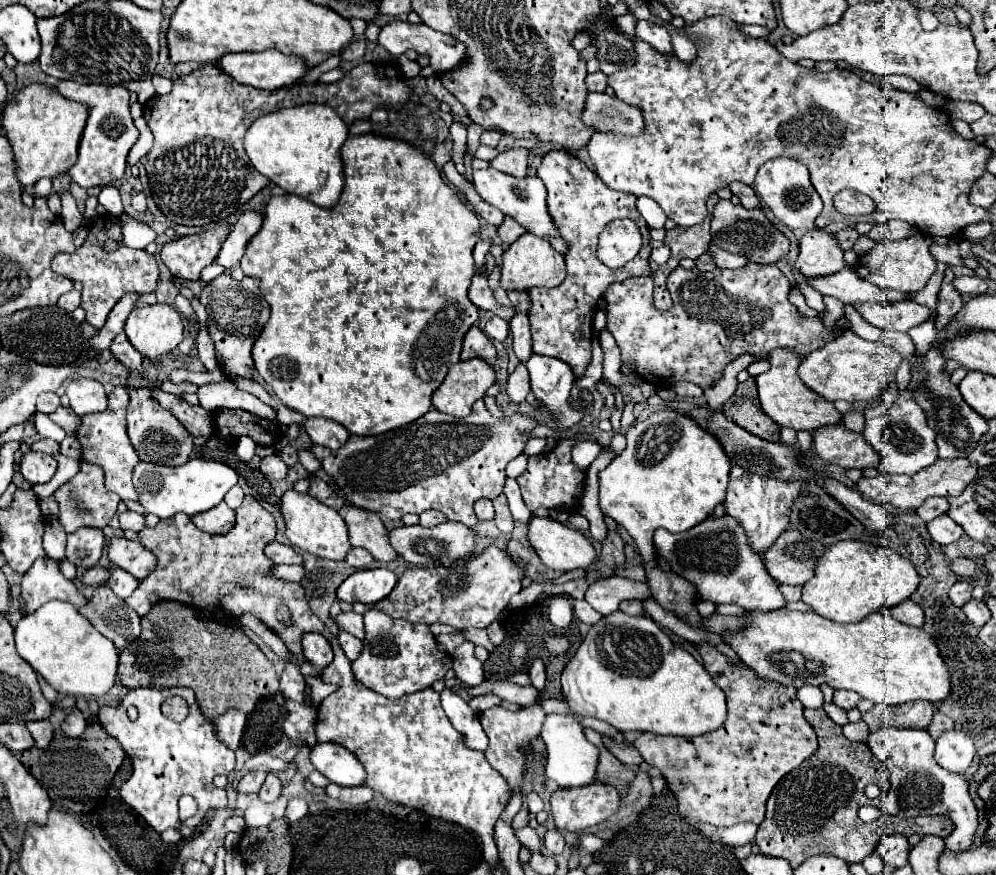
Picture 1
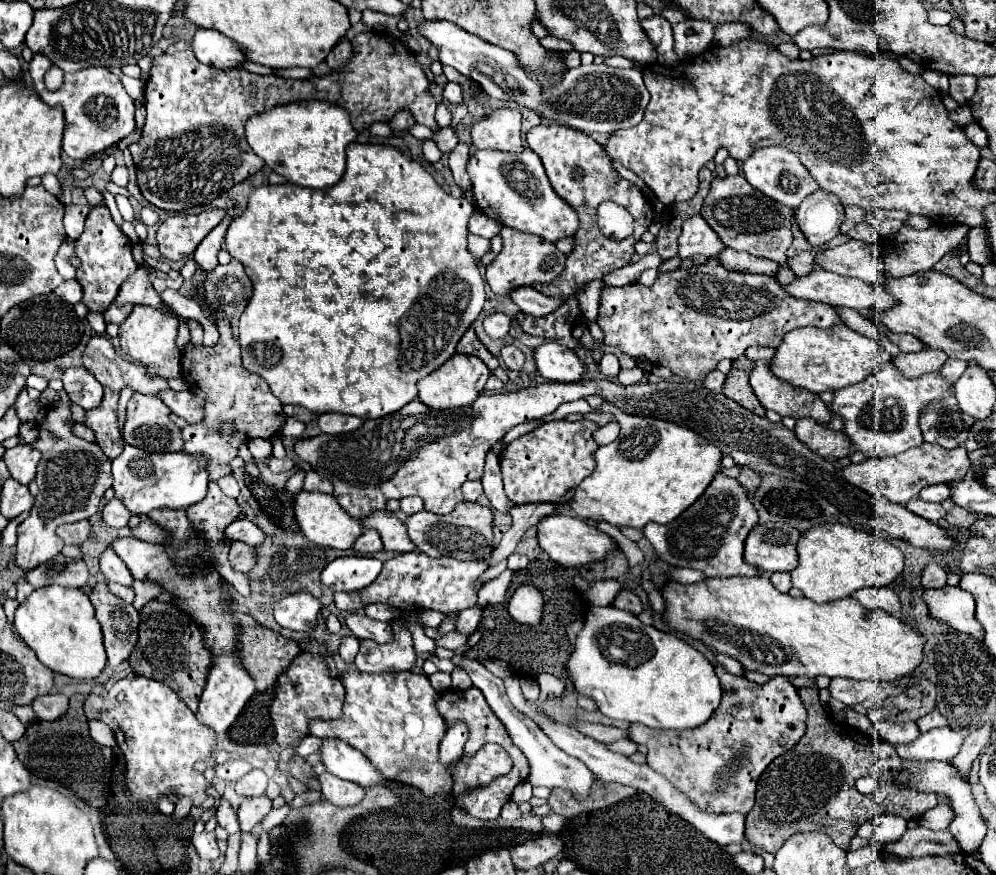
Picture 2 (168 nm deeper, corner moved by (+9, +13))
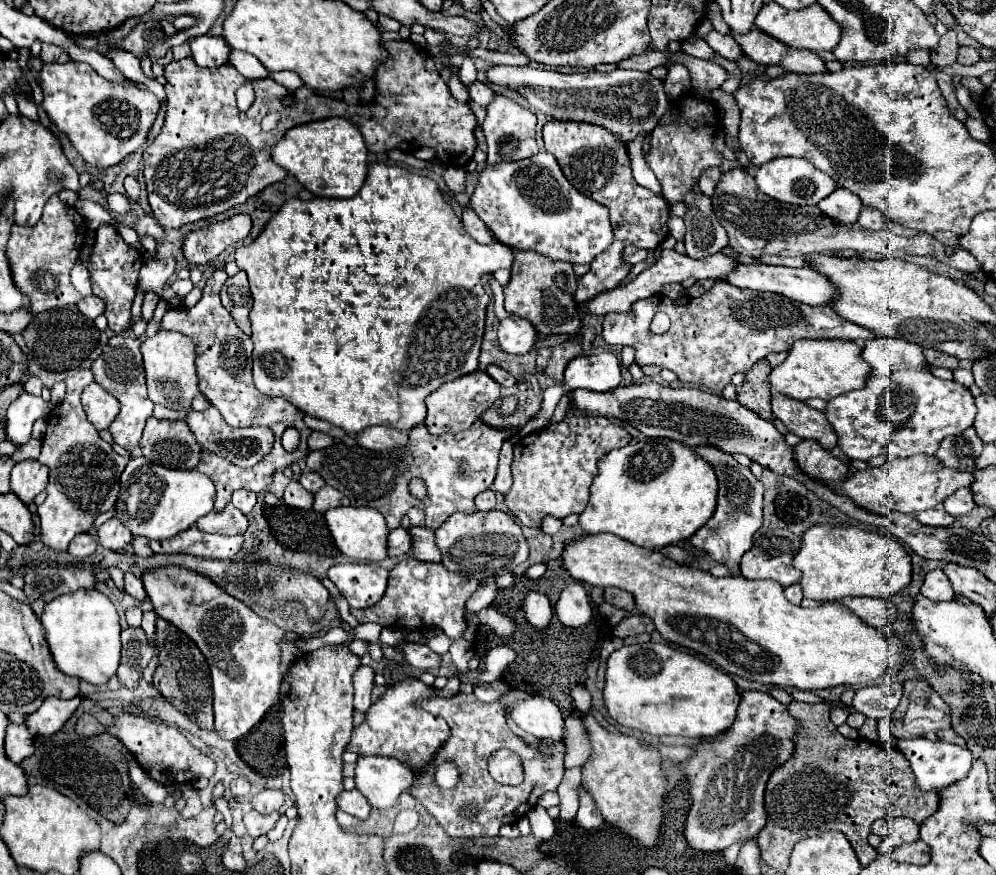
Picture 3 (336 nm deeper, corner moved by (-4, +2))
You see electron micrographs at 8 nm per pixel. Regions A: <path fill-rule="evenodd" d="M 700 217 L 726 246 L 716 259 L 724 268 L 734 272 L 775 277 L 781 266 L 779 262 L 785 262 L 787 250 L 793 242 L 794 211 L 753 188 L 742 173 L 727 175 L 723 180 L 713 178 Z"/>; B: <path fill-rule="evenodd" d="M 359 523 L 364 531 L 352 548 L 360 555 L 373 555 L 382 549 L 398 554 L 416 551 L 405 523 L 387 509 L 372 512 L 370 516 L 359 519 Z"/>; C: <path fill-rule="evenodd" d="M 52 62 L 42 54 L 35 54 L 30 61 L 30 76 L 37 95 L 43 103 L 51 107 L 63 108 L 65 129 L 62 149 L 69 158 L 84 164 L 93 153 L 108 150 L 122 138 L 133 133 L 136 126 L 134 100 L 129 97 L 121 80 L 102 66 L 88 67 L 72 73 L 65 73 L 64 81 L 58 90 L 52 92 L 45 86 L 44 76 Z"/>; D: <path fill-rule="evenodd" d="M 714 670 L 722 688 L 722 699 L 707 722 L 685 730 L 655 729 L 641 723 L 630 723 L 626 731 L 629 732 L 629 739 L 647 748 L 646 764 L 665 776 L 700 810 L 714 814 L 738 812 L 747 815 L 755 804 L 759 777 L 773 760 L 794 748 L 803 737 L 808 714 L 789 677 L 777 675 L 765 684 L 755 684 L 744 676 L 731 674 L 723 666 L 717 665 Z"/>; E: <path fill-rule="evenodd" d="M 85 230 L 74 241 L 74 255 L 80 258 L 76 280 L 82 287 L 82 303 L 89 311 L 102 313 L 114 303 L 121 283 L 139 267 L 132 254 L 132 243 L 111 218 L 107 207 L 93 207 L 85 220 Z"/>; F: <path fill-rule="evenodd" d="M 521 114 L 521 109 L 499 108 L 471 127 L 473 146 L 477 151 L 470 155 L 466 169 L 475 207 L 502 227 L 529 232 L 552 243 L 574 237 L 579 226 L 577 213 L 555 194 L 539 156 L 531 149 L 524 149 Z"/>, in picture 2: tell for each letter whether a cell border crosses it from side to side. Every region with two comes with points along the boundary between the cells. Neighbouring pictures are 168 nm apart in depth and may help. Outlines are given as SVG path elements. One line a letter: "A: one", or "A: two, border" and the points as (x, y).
A: two, border (726, 247), (733, 247), (739, 251), (747, 251), (753, 255), (775, 259), (778, 262)
B: two, border (364, 530), (372, 529), (380, 538), (382, 548)
C: one
D: one
E: one
F: two, border (477, 149), (511, 152), (518, 152), (524, 149)

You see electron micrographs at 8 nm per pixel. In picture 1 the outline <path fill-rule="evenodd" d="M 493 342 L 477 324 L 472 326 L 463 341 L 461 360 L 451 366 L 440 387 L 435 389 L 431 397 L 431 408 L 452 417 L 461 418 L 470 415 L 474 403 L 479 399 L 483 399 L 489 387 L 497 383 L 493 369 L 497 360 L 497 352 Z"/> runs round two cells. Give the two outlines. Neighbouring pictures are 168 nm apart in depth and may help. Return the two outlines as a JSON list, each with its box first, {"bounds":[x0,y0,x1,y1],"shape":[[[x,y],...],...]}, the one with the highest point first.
[{"bounds":[460,324,497,366],"shape":[[[474,324],[468,334],[465,335],[460,357],[461,361],[479,358],[486,361],[488,365],[495,366],[497,352],[493,342],[477,324]]]},{"bounds":[431,359,497,417],"shape":[[[483,359],[457,361],[431,397],[431,408],[452,417],[467,417],[474,403],[497,383],[493,366]]]}]

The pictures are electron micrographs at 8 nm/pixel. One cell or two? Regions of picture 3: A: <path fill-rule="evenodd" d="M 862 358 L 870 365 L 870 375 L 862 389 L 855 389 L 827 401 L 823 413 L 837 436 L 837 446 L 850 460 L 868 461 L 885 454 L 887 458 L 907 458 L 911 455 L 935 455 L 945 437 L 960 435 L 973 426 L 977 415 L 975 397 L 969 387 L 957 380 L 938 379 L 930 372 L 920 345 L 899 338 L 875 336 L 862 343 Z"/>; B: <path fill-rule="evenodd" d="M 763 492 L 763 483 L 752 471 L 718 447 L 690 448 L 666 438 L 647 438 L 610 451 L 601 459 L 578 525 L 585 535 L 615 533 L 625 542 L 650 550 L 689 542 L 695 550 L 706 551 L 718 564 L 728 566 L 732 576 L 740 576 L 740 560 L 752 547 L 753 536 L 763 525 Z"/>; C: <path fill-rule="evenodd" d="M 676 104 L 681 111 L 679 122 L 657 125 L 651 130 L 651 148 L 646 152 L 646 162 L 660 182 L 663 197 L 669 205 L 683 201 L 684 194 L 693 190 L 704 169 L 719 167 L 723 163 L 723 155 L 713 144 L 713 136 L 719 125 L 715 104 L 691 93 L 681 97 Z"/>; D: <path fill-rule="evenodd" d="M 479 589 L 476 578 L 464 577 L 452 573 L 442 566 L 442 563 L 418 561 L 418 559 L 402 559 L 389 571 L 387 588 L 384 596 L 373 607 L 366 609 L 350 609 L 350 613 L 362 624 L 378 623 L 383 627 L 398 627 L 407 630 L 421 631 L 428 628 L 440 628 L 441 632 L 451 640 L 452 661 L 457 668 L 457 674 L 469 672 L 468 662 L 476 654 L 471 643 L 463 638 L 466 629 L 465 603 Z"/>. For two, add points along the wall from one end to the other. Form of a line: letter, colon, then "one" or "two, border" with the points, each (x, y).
A: one
B: two, border (693, 448), (711, 466), (717, 479), (718, 487), (714, 511), (688, 541)
C: one
D: one

